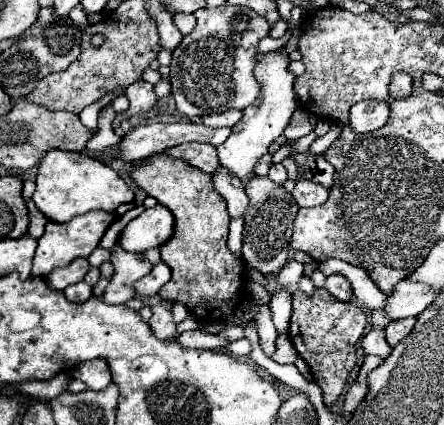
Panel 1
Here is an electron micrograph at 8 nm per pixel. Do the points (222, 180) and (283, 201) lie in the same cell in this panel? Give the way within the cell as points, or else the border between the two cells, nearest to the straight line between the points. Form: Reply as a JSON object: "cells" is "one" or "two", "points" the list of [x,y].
{"cells":"two","points":[[244,184],[247,196],[249,197],[249,205],[247,206],[247,211],[245,212],[244,217]]}

